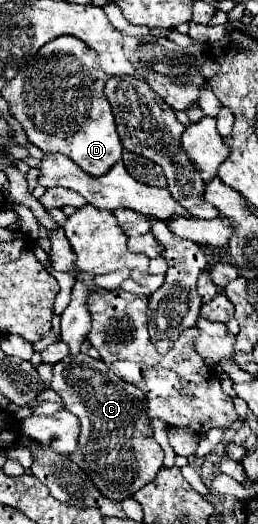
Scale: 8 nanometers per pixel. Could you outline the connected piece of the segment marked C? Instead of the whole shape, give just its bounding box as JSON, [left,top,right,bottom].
[52,353,164,501]

